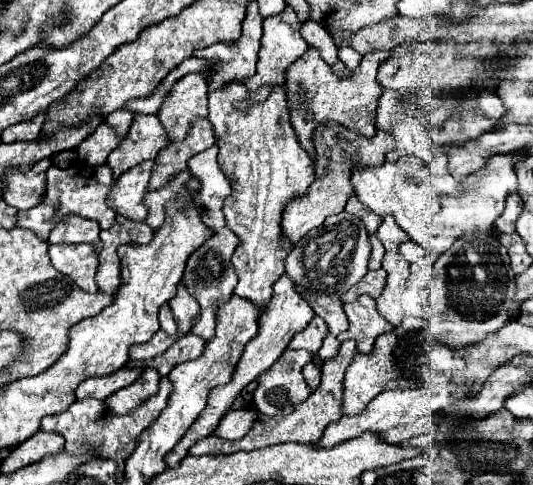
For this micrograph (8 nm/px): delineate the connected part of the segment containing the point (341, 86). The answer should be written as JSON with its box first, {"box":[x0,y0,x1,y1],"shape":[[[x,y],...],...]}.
{"box":[287,46,394,152],"shape":[[[309,46],[307,52],[303,54],[303,58],[299,58],[299,62],[293,62],[287,68],[287,82],[289,88],[295,90],[297,84],[305,90],[307,100],[311,100],[311,110],[313,110],[313,122],[305,122],[303,116],[305,112],[301,108],[293,108],[291,110],[291,124],[295,128],[295,134],[299,138],[299,144],[307,150],[313,152],[313,144],[311,144],[311,136],[313,130],[319,124],[325,124],[329,120],[339,122],[341,126],[363,134],[363,136],[373,136],[375,134],[375,118],[377,118],[377,100],[379,100],[379,84],[377,84],[377,66],[381,60],[390,58],[394,55],[393,50],[377,50],[377,52],[369,52],[367,56],[361,58],[359,66],[349,70],[349,76],[341,76],[335,74],[331,70],[331,66],[327,66],[327,62],[323,62],[321,54]]]}

